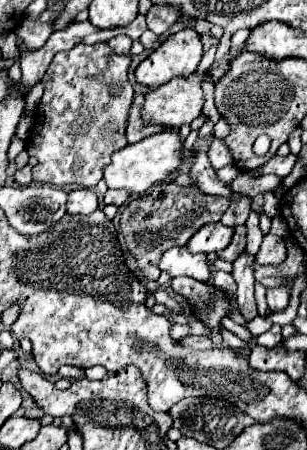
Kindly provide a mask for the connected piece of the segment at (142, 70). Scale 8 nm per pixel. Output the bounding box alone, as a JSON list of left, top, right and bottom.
[135,29,203,89]

